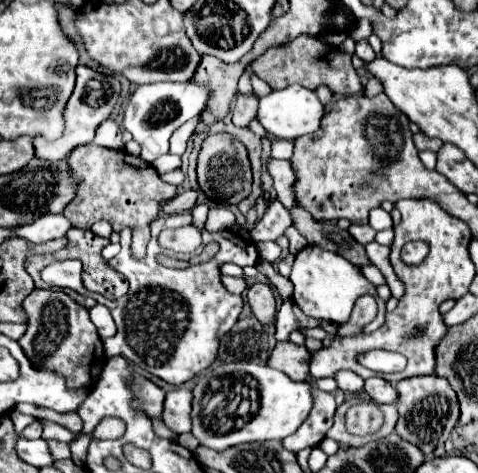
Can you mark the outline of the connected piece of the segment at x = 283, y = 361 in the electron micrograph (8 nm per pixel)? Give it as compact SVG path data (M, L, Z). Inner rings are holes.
M279 341L271 351L267 365L283 371L293 381L307 381L309 375L309 351L289 341Z

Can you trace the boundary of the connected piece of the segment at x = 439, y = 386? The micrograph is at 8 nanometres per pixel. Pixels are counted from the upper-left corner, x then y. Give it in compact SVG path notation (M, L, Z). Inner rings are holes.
M423 375L423 377L409 377L399 383L395 383L395 389L399 393L397 409L399 409L399 421L397 421L397 435L413 445L417 445L425 455L431 455L437 445L445 443L459 419L459 403L455 391L451 391L451 385L447 379L437 375Z

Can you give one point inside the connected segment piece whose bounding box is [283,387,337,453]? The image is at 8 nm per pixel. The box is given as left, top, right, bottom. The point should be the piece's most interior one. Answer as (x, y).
(312, 432)

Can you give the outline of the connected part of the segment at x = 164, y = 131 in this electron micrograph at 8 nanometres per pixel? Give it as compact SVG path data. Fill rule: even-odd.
M151 83L151 85L139 85L131 93L129 103L125 107L123 127L141 145L141 157L147 163L151 163L159 155L169 151L171 133L203 111L205 99L207 99L207 89L199 87L199 85L193 85L193 83Z

